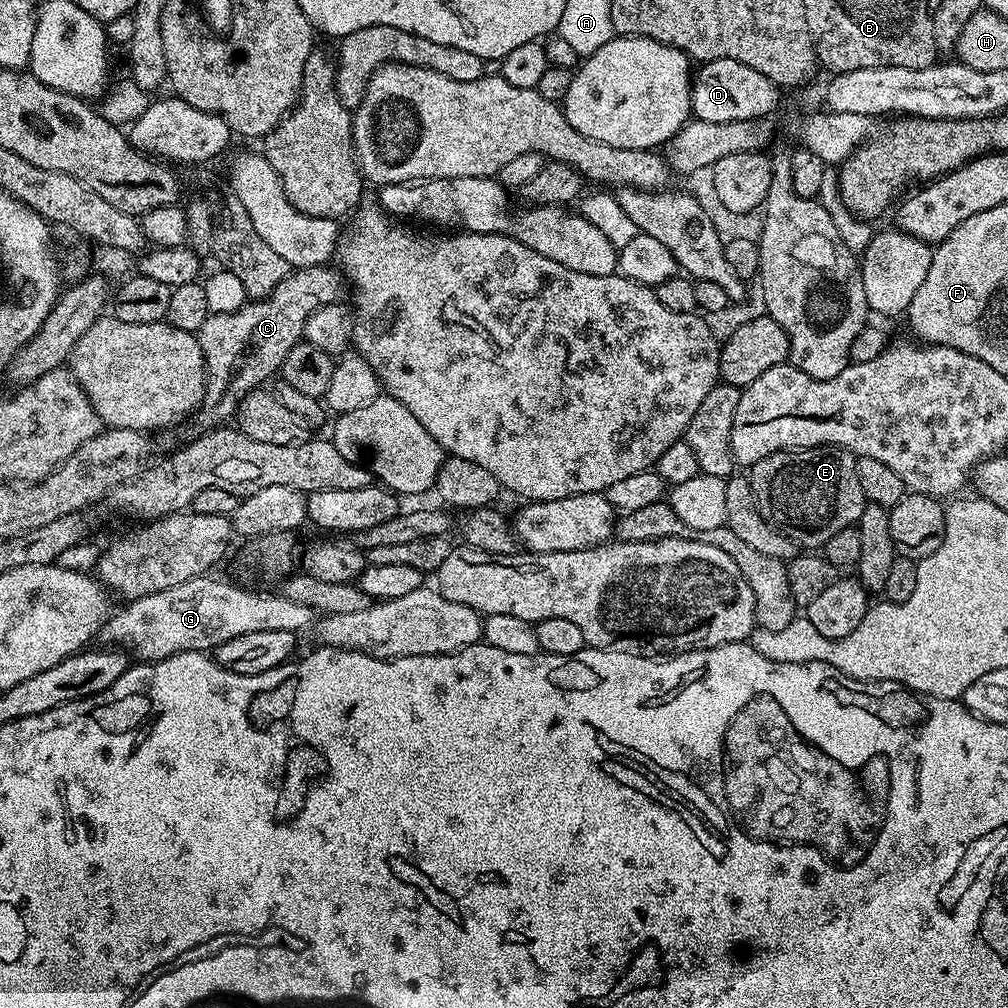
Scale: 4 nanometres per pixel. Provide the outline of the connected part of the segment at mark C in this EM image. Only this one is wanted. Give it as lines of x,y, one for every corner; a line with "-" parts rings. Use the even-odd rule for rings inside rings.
335,267
298,268
289,271
271,296
252,300
237,312
208,315
198,336
204,342
212,340
212,349
209,347
206,352
206,376
213,384
210,386
214,393
212,400
220,402
225,396
229,405
235,406
240,397
259,389
263,380
271,381
279,373
286,354
301,343
306,318
310,318
314,310
337,303
343,292
345,295
346,282

